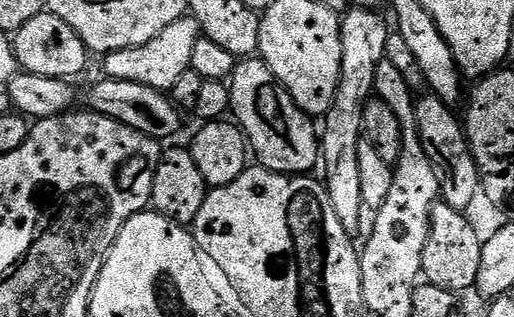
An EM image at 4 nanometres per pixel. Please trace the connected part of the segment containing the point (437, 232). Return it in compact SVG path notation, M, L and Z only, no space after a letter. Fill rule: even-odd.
M437 204L431 209L431 227L429 240L425 244L422 277L437 288L464 292L472 289L481 268L481 252L484 239L471 227L468 215L461 210L449 208L446 204Z

